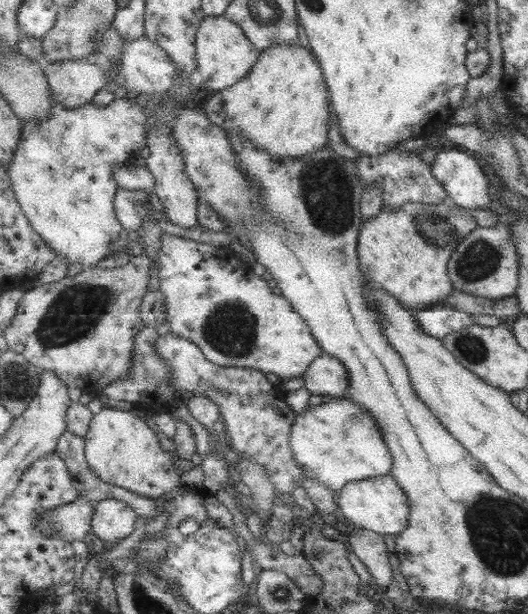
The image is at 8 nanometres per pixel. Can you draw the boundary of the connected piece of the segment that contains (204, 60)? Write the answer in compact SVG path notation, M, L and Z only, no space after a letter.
M207 16L198 30L199 79L209 89L222 91L241 83L261 60L263 50L247 36L242 25L226 16Z

